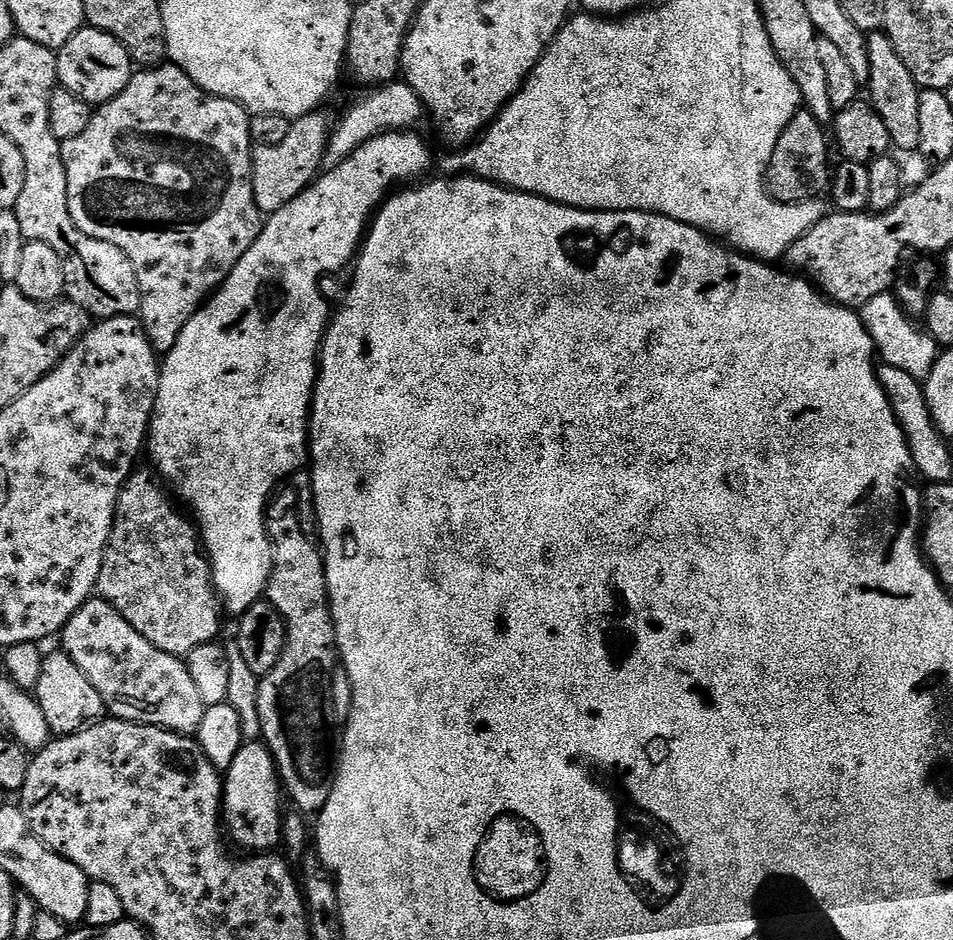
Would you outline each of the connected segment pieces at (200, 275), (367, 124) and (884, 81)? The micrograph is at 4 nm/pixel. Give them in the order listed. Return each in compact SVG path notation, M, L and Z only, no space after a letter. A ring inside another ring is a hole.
M165 62L137 71L132 81L126 86L126 90L110 102L99 105L93 111L90 126L86 126L82 134L63 141L60 149L62 162L66 166L66 190L68 191L70 218L74 218L82 234L90 238L98 238L102 242L110 242L110 246L118 246L118 250L122 250L126 258L130 258L140 287L138 319L144 325L152 343L152 349L158 354L168 353L178 342L178 336L182 334L186 322L190 322L190 318L200 309L201 304L224 283L230 270L238 266L242 254L246 254L246 250L250 250L250 246L254 246L254 242L260 237L262 215L260 216L260 208L256 205L259 203L252 185L252 153L254 151L252 116L248 109L238 102L230 98L215 96L199 88L177 64Z
M393 82L390 84L381 84L379 86L372 86L367 89L365 96L360 96L348 108L348 113L341 118L340 121L335 121L334 127L330 132L330 139L328 141L328 155L326 157L329 165L340 164L347 156L354 154L354 150L358 150L366 142L370 142L381 132L403 132L405 130L415 129L416 123L419 122L423 116L426 116L426 109L424 103L420 101L420 93L411 83Z
M879 31L868 36L868 57L870 58L870 78L866 85L866 92L867 95L868 92L872 95L870 103L882 118L882 122L886 122L886 130L890 130L893 149L897 153L915 153L919 149L921 139L918 98L922 89L916 83L914 74L906 70L906 62L898 58L898 50L894 48L887 33Z

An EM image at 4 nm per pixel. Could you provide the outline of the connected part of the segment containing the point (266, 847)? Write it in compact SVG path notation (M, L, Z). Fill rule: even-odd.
M245 742L238 754L234 754L234 762L230 762L226 769L222 801L227 811L229 808L234 815L241 816L248 823L248 832L240 832L236 836L244 850L268 854L281 847L285 813L280 812L280 796L282 800L282 781L268 745L263 742Z

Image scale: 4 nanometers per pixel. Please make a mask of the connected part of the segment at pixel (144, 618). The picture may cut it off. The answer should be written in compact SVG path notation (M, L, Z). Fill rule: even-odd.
M133 471L120 491L116 521L108 539L108 549L104 551L98 592L120 611L126 622L140 631L146 642L166 650L166 654L186 658L190 650L211 644L219 637L216 635L220 632L222 601L212 580L212 563L193 521L172 505L171 498L164 493L165 485L151 471L140 471Z

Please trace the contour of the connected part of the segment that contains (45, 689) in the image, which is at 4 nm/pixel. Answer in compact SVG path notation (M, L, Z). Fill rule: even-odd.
M62 650L49 651L45 655L42 678L38 678L34 695L42 706L42 714L46 714L48 731L53 737L81 732L83 728L97 724L106 716L102 694L98 694L94 686L90 686L90 678L86 678L86 674L82 674L82 670Z

